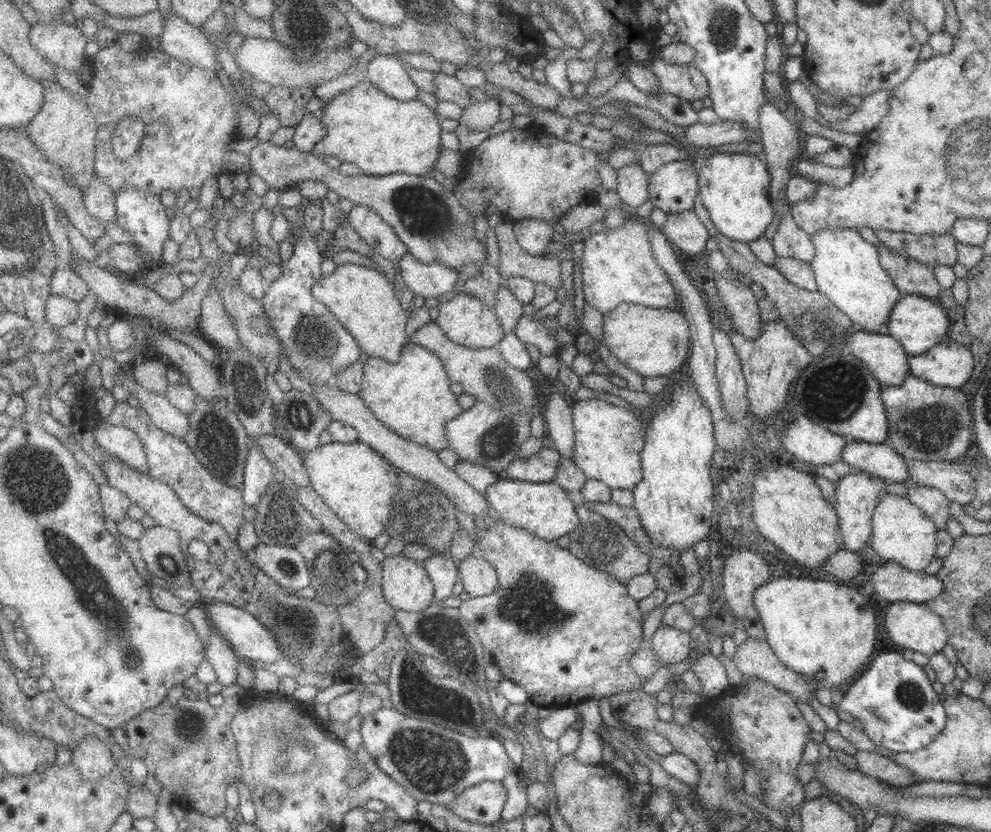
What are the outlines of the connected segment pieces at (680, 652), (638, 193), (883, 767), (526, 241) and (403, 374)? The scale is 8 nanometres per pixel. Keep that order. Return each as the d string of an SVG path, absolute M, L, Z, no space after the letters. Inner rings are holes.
M660 625L651 638L651 647L664 664L678 664L689 658L690 633L672 626Z
M631 163L618 169L617 179L617 193L629 206L637 208L650 198L649 175L640 163Z
M858 750L854 758L857 760L858 768L868 776L894 786L908 786L918 782L913 772L901 764L894 762L890 757L884 757L877 752Z
M521 219L514 225L520 244L531 255L544 257L556 236L554 223L544 219Z
M411 342L398 364L379 357L368 360L362 394L368 407L389 428L440 451L451 448L449 425L465 412L452 384L445 361L432 349Z

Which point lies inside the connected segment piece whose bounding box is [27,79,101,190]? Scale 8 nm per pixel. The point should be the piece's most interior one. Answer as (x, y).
(67, 130)

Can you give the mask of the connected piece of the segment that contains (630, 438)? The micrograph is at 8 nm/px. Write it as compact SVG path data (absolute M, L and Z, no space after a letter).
M590 399L574 402L577 447L574 462L586 472L586 477L598 480L611 490L633 490L644 479L641 454L648 430L644 419L638 418L629 407L614 406L604 400Z

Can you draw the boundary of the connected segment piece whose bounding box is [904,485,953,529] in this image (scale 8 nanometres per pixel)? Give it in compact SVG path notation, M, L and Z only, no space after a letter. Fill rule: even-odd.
M920 485L916 489L908 489L908 494L904 497L921 508L926 516L935 522L938 529L944 529L948 521L953 518L952 512L950 512L951 500L948 500L946 495L936 488Z

